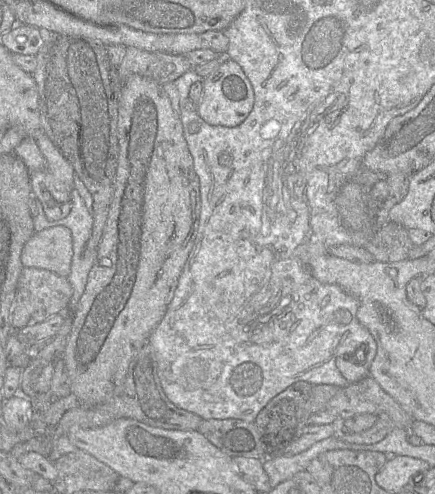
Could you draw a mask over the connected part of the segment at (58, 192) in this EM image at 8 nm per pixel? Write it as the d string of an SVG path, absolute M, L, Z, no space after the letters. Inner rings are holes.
M42 132L34 139L46 160L46 168L30 173L32 196L40 202L48 220L56 221L63 219L68 216L72 207L70 200L71 192L75 189L75 171L48 135Z

